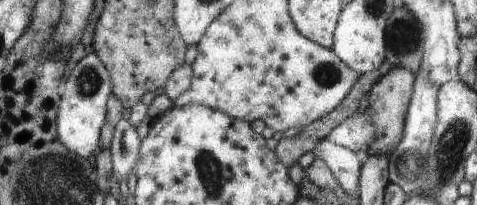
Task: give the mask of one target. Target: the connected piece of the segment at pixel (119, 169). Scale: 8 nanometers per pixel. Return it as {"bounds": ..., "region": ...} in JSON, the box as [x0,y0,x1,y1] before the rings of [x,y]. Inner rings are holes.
{"bounds":[111,117,140,180],"region":[[[128,117],[121,118],[116,124],[111,140],[111,159],[113,174],[119,180],[128,177],[130,170],[134,169],[136,159],[139,157],[140,138],[136,128],[128,122]]]}

